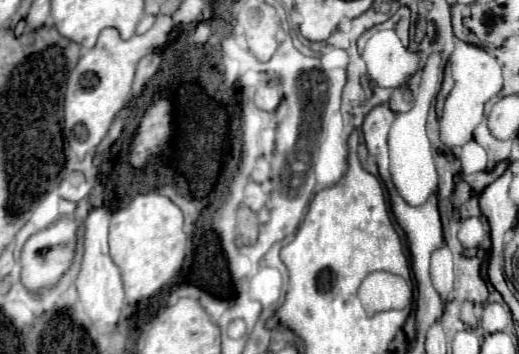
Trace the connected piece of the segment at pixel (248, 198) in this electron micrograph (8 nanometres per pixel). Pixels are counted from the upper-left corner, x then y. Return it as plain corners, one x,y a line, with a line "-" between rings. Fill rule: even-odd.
248,183
248,185
246,185
244,203
246,203
252,211
260,211
260,209
264,207
266,199
268,199
268,195
264,193
262,185
258,185
258,183

